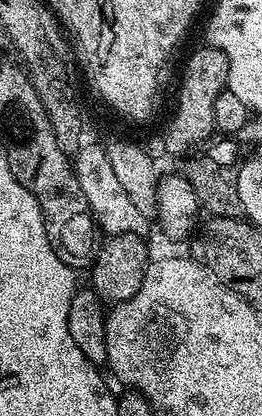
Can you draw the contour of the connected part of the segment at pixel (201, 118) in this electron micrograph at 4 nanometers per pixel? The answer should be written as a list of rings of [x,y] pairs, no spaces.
[[[201,46],[186,60],[182,68],[182,81],[178,84],[178,97],[174,100],[174,113],[166,124],[166,148],[175,158],[206,143],[215,135],[216,98],[227,91],[226,79],[230,73],[228,58],[219,48]]]

